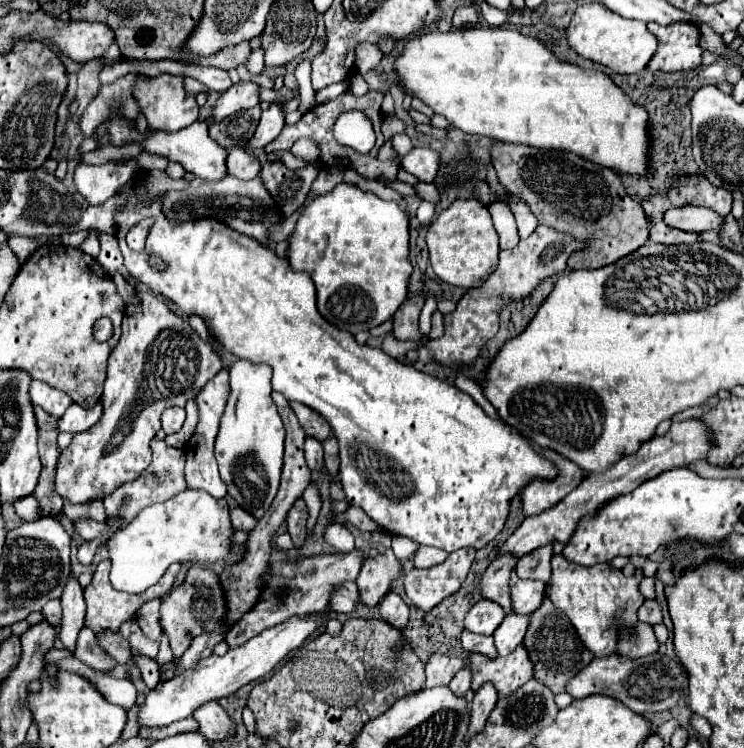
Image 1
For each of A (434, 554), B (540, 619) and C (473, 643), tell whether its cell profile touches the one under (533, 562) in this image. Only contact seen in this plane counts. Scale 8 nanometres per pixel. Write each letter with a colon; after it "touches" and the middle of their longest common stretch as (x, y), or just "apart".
A: apart
B: apart
C: apart

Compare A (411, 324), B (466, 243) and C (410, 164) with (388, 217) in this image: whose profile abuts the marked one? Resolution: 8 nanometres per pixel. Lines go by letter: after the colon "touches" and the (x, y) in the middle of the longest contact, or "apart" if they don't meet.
A: touches (399, 307)
B: apart
C: apart

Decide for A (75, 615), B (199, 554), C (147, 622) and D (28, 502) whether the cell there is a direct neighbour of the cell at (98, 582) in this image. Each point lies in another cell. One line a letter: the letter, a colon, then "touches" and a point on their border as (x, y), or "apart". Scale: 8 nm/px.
A: touches (86, 606)
B: touches (138, 592)
C: touches (141, 603)
D: apart

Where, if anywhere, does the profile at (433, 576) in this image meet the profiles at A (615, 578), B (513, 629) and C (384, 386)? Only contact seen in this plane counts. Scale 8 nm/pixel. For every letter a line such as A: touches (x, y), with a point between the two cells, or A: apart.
A: apart
B: apart
C: touches (462, 548)

